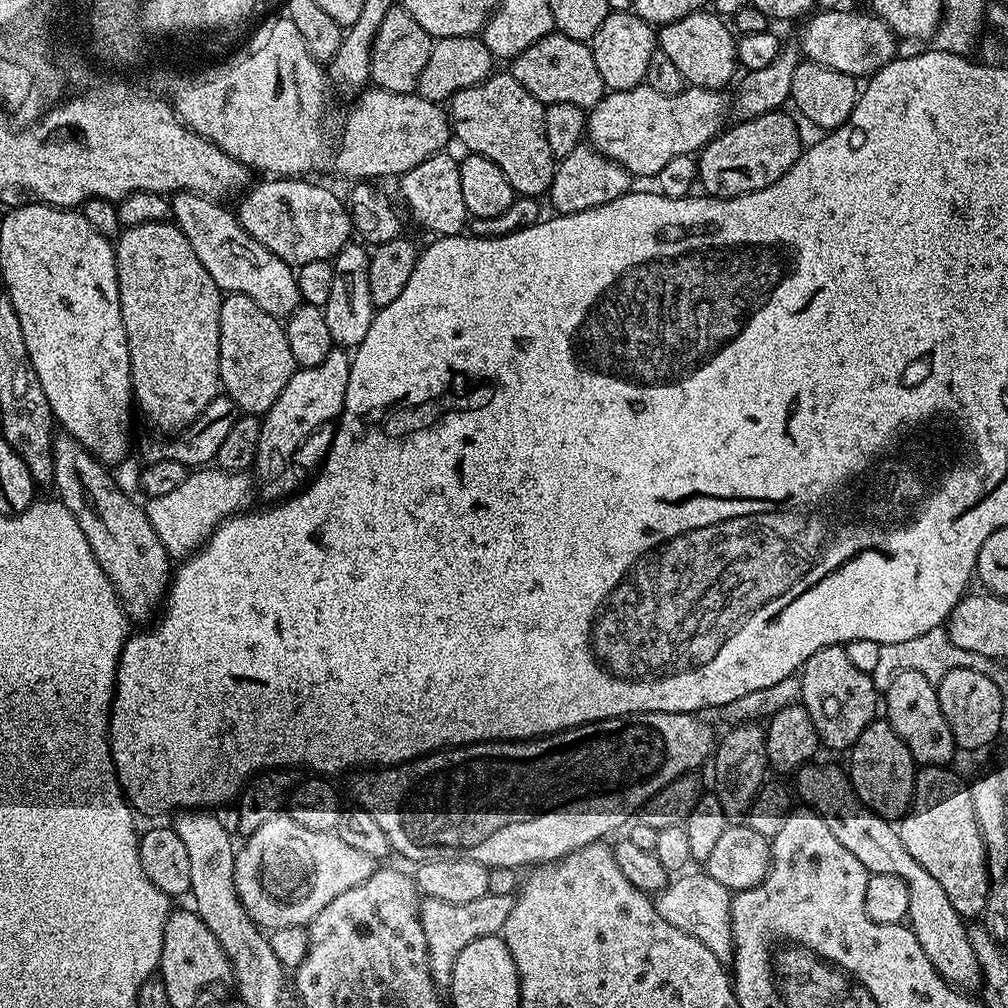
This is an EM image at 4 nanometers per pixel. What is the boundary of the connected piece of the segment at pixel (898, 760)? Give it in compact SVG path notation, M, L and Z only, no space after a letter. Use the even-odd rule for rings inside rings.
M887 719L873 720L866 730L862 730L862 738L850 749L852 768L850 779L852 788L864 805L885 818L900 818L909 811L916 791L916 759L906 750L906 742L894 734Z

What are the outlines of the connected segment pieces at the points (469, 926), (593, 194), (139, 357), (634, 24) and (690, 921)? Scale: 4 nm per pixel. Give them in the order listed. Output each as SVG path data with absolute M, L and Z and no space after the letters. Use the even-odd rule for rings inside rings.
M488 894L477 898L475 902L442 902L433 896L424 896L420 900L420 918L422 931L426 936L428 947L428 964L432 980L438 986L451 985L454 974L454 958L462 952L463 947L470 946L478 938L486 938L503 933L506 918L514 903L513 894Z
M581 142L577 148L570 150L566 158L558 161L552 185L546 193L552 199L555 211L560 214L578 214L582 210L594 210L598 206L606 206L606 202L614 202L614 198L622 198L633 191L634 177L618 162L606 158L598 149L587 142Z
M163 220L124 228L115 241L114 251L135 403L164 431L161 433L179 434L193 424L221 391L220 287L206 274L206 266L198 262L198 254L194 254L186 234L175 223Z
M612 10L606 22L602 22L592 36L590 47L605 89L613 92L630 90L646 81L646 66L650 66L650 58L658 51L658 32L647 20L631 10Z
M685 871L675 878L669 879L668 885L661 892L655 893L654 903L658 914L670 922L670 926L678 926L686 934L698 938L706 950L710 950L721 962L732 959L732 909L733 893L729 892L722 882L714 882L707 871Z

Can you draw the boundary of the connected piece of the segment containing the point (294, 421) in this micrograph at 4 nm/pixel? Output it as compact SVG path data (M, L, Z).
M334 350L322 366L297 370L290 382L286 382L286 390L278 394L278 402L274 402L274 406L270 406L270 410L263 413L262 438L258 442L254 476L259 484L259 495L261 492L268 499L265 501L276 502L289 495L288 475L292 472L292 459L295 458L300 443L315 428L328 423L331 425L339 417L346 402L346 386L350 382L351 365L347 351Z

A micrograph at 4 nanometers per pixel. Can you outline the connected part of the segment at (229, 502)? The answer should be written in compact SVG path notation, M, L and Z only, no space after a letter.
M215 466L189 471L186 482L162 498L147 501L146 511L161 542L170 546L173 557L184 558L196 551L223 520L243 513L254 496L254 480L248 472L227 472Z

